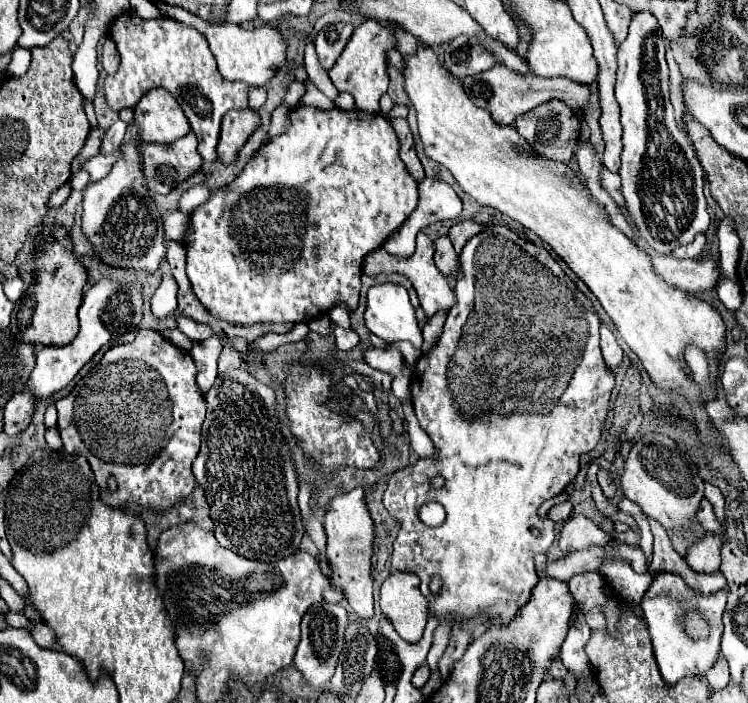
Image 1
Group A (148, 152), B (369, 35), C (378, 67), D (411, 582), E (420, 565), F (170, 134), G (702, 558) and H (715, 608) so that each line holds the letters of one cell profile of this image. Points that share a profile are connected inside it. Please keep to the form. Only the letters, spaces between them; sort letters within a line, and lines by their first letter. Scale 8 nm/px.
A
B C
D
E
F
G
H

